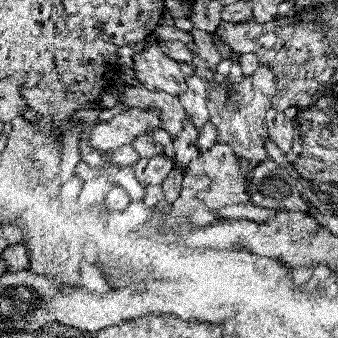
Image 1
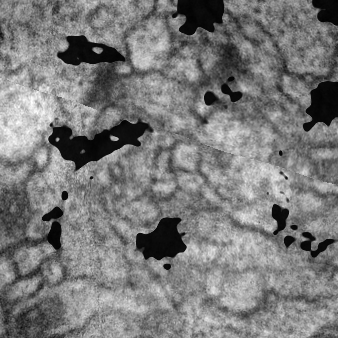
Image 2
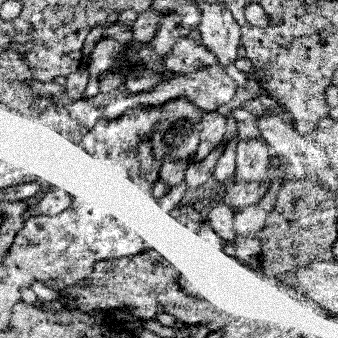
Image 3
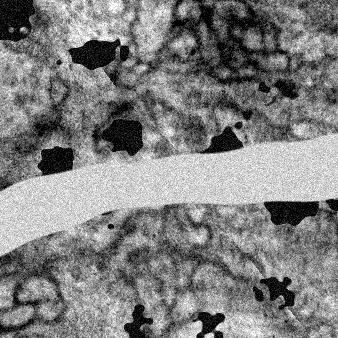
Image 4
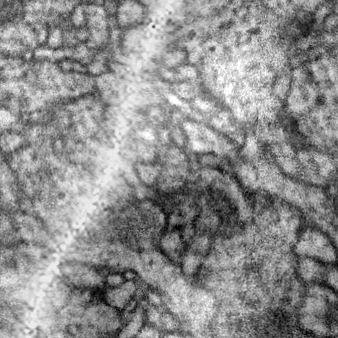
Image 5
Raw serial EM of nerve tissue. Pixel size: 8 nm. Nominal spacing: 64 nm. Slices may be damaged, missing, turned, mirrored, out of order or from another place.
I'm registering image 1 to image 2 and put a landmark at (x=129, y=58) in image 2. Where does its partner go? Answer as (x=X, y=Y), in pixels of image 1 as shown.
(x=137, y=70)

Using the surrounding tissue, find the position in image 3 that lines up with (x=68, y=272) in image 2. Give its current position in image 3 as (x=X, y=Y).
(x=327, y=250)

